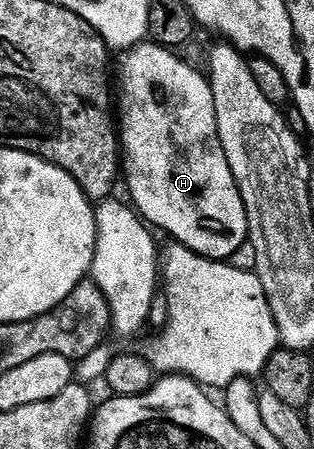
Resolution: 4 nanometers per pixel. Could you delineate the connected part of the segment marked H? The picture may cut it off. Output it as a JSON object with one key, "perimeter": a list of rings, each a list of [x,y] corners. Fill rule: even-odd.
{"perimeter":[[[147,40],[145,42],[139,42],[138,45],[134,46],[131,48],[131,50],[125,51],[121,55],[122,58],[122,63],[119,64],[117,63],[116,66],[116,106],[117,109],[120,111],[120,162],[121,165],[124,167],[124,186],[126,182],[126,186],[128,189],[130,189],[130,195],[128,195],[129,201],[132,203],[133,207],[135,210],[138,211],[139,215],[151,227],[157,228],[159,226],[160,229],[163,230],[164,233],[166,234],[171,234],[170,238],[173,239],[175,242],[179,242],[180,245],[184,245],[188,247],[192,252],[196,252],[200,256],[204,256],[205,258],[217,258],[219,260],[228,260],[232,256],[234,252],[242,244],[244,244],[248,240],[248,216],[246,215],[246,209],[244,208],[244,200],[240,196],[240,192],[236,188],[236,180],[232,176],[232,168],[228,168],[228,156],[224,156],[224,148],[220,144],[220,140],[218,139],[218,125],[216,124],[216,104],[212,100],[212,88],[210,87],[210,80],[209,77],[205,73],[202,74],[198,70],[193,70],[192,67],[189,66],[188,63],[185,62],[184,59],[182,58],[177,58],[175,51],[173,49],[167,48],[165,46],[160,46],[158,45],[157,42],[153,40]]]}

